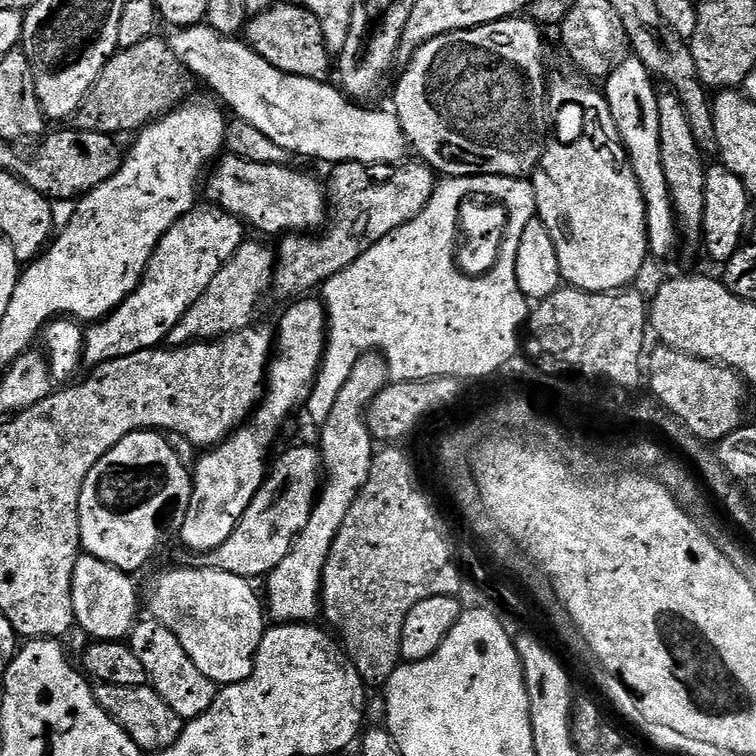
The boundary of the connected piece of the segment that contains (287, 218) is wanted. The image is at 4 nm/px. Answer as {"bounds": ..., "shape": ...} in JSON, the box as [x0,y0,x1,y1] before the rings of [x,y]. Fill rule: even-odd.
{"bounds":[212,154,330,234],"shape":[[[240,154],[227,156],[212,180],[212,196],[216,199],[213,201],[225,212],[240,217],[245,225],[253,224],[260,232],[304,234],[325,227],[330,205],[323,183],[284,164],[259,164]]]}

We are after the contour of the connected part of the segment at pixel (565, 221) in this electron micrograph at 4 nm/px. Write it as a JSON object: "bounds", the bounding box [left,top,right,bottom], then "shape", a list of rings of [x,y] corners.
{"bounds":[530,75,650,292],"shape":[[[575,75],[551,77],[550,80],[550,96],[553,101],[556,99],[557,104],[556,124],[554,120],[554,135],[547,141],[544,157],[541,158],[539,166],[536,167],[535,172],[530,177],[536,195],[536,214],[538,219],[546,226],[546,230],[550,230],[550,238],[554,238],[554,250],[558,250],[558,266],[565,285],[580,288],[583,292],[618,292],[631,285],[628,283],[643,270],[644,259],[649,259],[650,256],[644,195],[638,186],[638,178],[634,174],[632,165],[628,162],[628,152],[624,149],[618,130],[614,126],[614,114],[610,114],[610,106],[603,91],[596,89],[595,92],[590,85],[584,84],[588,82],[583,75]]]}

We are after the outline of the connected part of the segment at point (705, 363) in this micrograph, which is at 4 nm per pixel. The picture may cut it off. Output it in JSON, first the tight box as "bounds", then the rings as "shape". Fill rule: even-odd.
{"bounds":[650,346,746,442],"shape":[[[656,346],[656,349],[651,349],[650,352],[650,364],[652,360],[652,390],[651,395],[656,398],[664,408],[681,420],[682,423],[689,428],[696,436],[699,436],[705,442],[719,442],[724,439],[725,436],[730,435],[734,429],[741,427],[745,423],[744,420],[744,388],[746,389],[745,381],[742,379],[740,373],[733,372],[732,369],[724,367],[723,364],[714,364],[710,360],[700,360],[697,356],[691,356],[685,352],[679,352],[677,348],[670,348],[667,346]]]}

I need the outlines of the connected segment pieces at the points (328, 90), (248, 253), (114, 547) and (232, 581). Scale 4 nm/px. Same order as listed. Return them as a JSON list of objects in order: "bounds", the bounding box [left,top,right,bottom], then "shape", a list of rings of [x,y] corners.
[{"bounds":[167,23,410,166],"shape":[[[207,23],[195,24],[193,28],[177,28],[167,37],[168,44],[174,50],[174,54],[179,58],[181,65],[185,69],[188,68],[197,76],[200,80],[205,80],[218,95],[219,99],[223,101],[225,105],[230,109],[232,107],[231,115],[237,116],[238,121],[243,122],[245,125],[254,127],[256,130],[260,130],[262,134],[266,134],[266,137],[271,141],[276,142],[278,146],[282,146],[283,150],[289,154],[295,154],[297,152],[300,156],[309,156],[312,160],[325,160],[328,166],[335,166],[337,164],[366,164],[369,166],[377,166],[376,164],[388,164],[387,166],[396,166],[405,159],[403,158],[407,152],[410,152],[410,145],[407,137],[404,136],[404,130],[400,125],[400,120],[396,116],[395,111],[388,110],[388,112],[375,112],[375,107],[361,106],[359,103],[353,102],[339,87],[331,88],[331,83],[323,80],[311,80],[310,78],[302,78],[301,76],[295,76],[294,74],[286,74],[282,70],[278,70],[274,66],[270,66],[270,62],[266,62],[266,58],[262,58],[257,54],[255,50],[248,47],[247,43],[243,39],[233,38],[231,36],[223,36],[215,32],[213,28],[209,28]]]},{"bounds":[167,238,276,346],"shape":[[[252,238],[245,239],[240,248],[224,263],[222,270],[214,276],[214,282],[206,286],[199,298],[182,314],[182,318],[172,327],[167,343],[172,346],[195,344],[201,340],[219,340],[232,332],[253,327],[256,307],[260,296],[264,296],[274,284],[276,256],[264,244]]]},{"bounds":[78,430,192,574],"shape":[[[156,430],[132,432],[118,446],[110,449],[92,467],[78,502],[80,519],[80,547],[87,555],[98,558],[110,566],[129,574],[136,571],[152,556],[152,551],[164,540],[164,511],[168,512],[168,524],[172,530],[179,529],[190,510],[192,497],[192,478],[189,465],[180,461],[180,456],[167,444],[165,437]]]},{"bounds":[150,566,266,686],"shape":[[[197,566],[197,568],[176,568],[173,572],[164,572],[156,580],[156,585],[152,588],[152,612],[150,612],[151,619],[157,620],[162,626],[166,626],[166,630],[170,630],[177,638],[178,642],[182,642],[182,650],[186,650],[186,654],[194,662],[196,672],[199,675],[204,675],[206,679],[213,680],[216,686],[223,686],[226,684],[237,684],[246,678],[250,678],[250,674],[256,665],[256,651],[262,642],[264,633],[266,631],[266,608],[262,603],[262,596],[252,589],[253,581],[246,576],[239,576],[238,574],[226,574],[221,568],[205,568]]]}]

